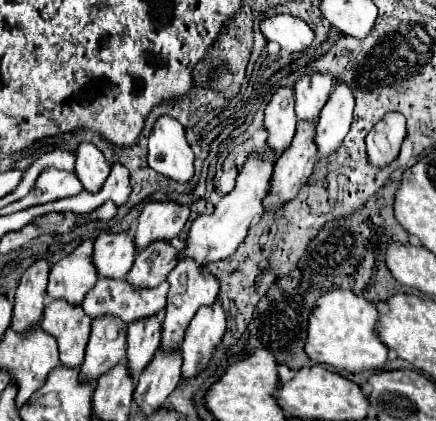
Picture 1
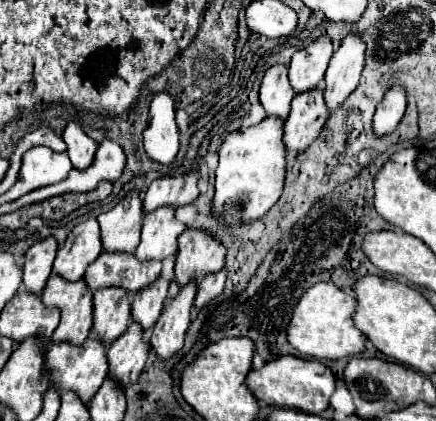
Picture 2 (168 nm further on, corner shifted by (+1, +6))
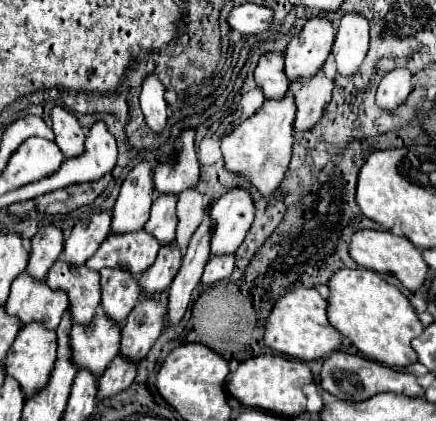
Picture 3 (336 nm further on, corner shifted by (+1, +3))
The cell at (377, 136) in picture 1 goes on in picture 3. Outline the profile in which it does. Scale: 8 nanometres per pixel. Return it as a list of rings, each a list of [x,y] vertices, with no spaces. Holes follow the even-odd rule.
[[[395,69],[387,73],[377,89],[377,105],[383,111],[399,109],[411,93],[411,79],[413,75],[407,73],[407,69]]]

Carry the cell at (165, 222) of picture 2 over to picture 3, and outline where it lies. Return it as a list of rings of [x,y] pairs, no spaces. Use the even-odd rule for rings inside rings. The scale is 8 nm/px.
[[[159,195],[153,201],[151,217],[145,223],[145,231],[153,235],[159,245],[171,245],[175,241],[175,229],[177,229],[177,213],[175,213],[177,197],[171,195]]]

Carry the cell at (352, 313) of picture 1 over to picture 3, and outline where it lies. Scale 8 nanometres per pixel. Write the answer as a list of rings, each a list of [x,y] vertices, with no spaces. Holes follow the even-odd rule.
[[[315,287],[293,289],[275,303],[271,317],[265,327],[265,343],[275,351],[295,357],[301,361],[327,359],[331,353],[339,351],[343,345],[343,335],[327,319],[327,299],[319,295]]]

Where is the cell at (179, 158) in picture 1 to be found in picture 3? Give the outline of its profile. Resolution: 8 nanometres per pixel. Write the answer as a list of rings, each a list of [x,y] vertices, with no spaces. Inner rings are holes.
[[[155,75],[145,77],[139,101],[145,115],[145,121],[153,133],[161,133],[167,125],[167,101],[165,101],[165,87],[161,85]]]

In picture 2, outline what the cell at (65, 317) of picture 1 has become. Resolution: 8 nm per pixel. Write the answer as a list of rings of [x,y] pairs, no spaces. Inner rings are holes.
[[[51,274],[41,298],[45,306],[61,310],[61,322],[51,340],[81,346],[89,336],[93,322],[93,294],[87,290],[83,278],[79,282],[67,282],[57,274]]]

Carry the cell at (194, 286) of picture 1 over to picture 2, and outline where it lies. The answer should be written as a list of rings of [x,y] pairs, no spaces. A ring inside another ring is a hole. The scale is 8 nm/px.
[[[187,228],[179,236],[179,252],[175,276],[179,286],[185,286],[197,274],[213,274],[225,266],[227,248],[205,230]]]

